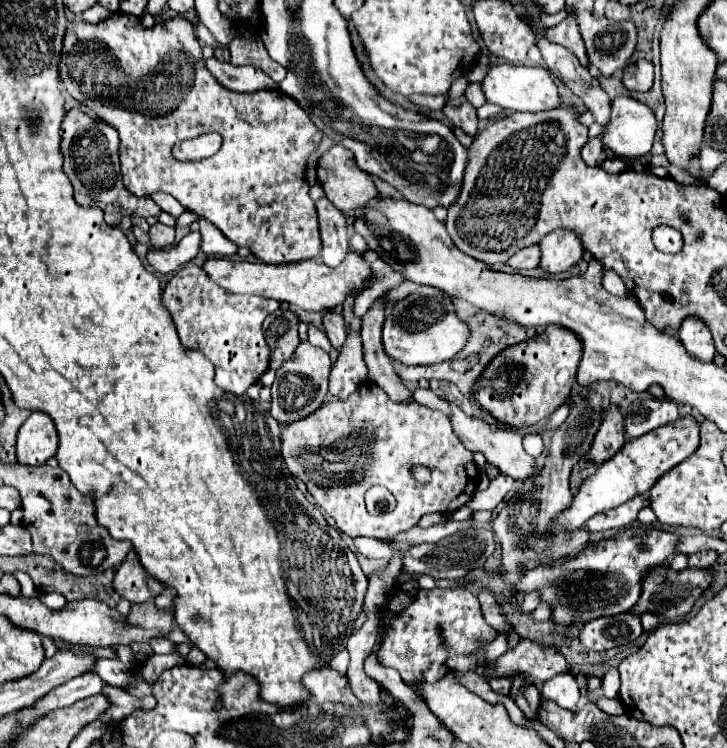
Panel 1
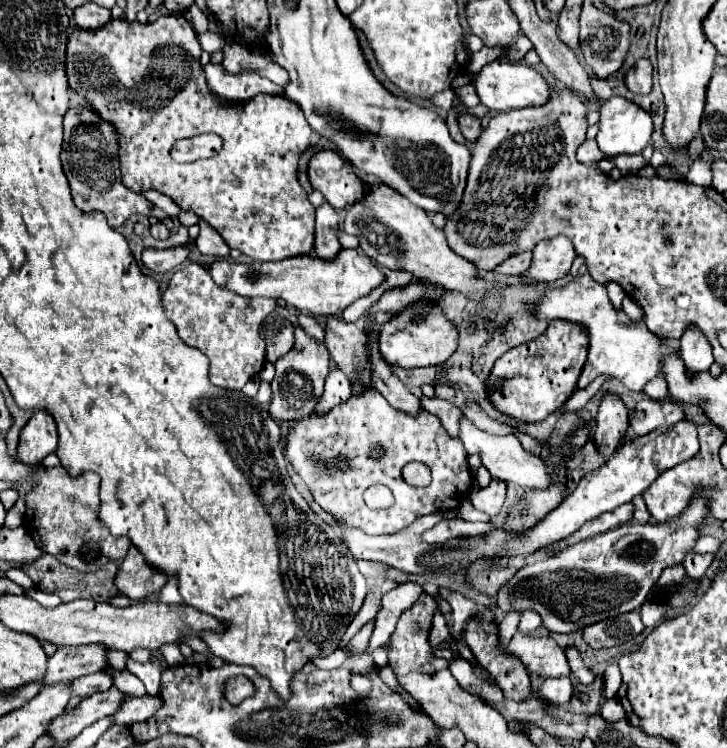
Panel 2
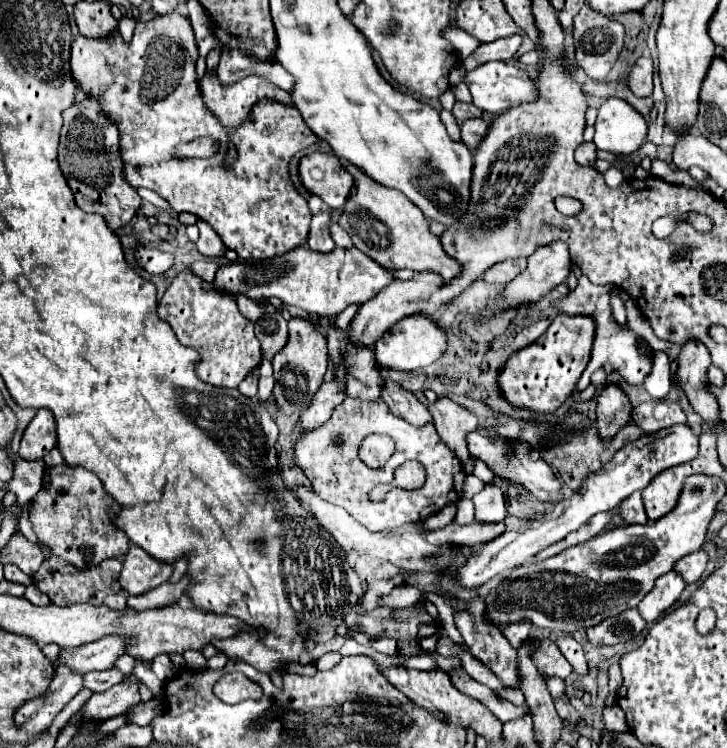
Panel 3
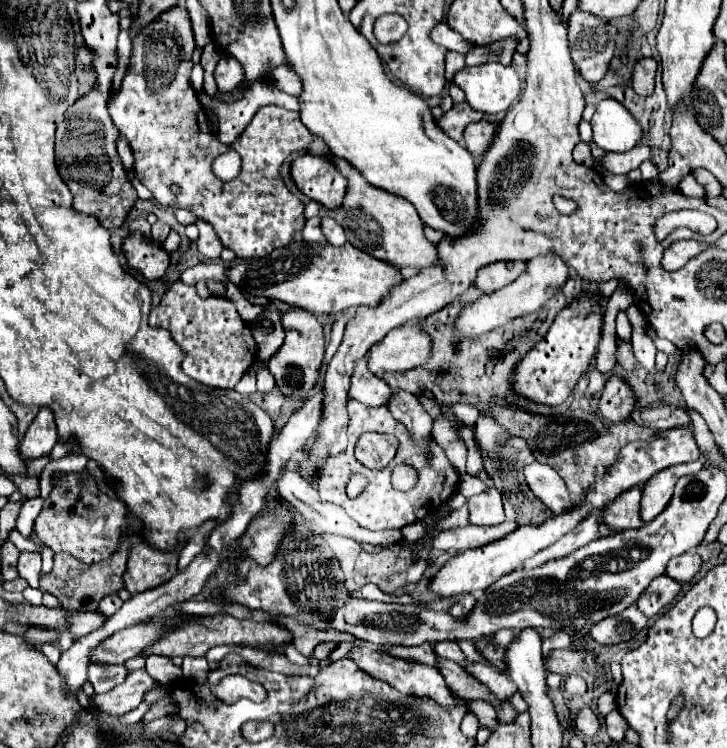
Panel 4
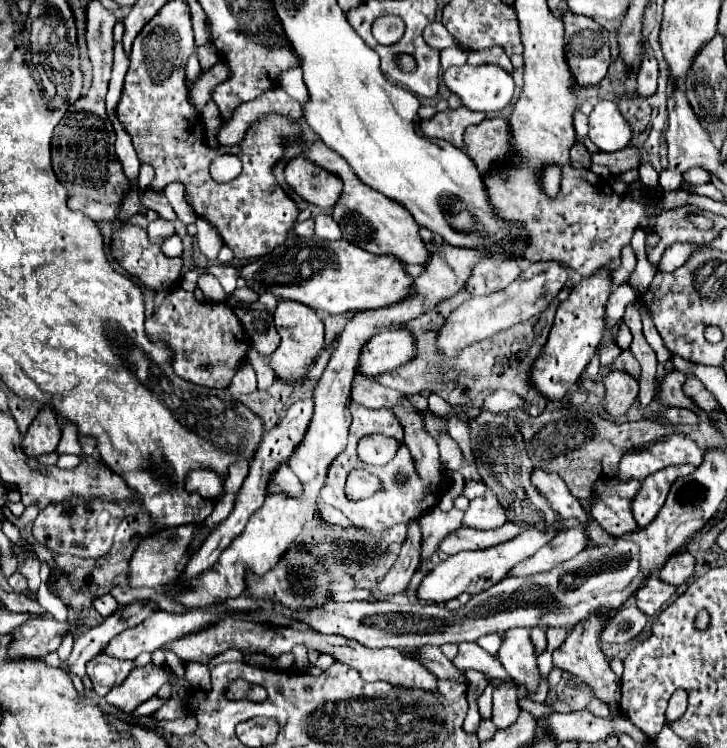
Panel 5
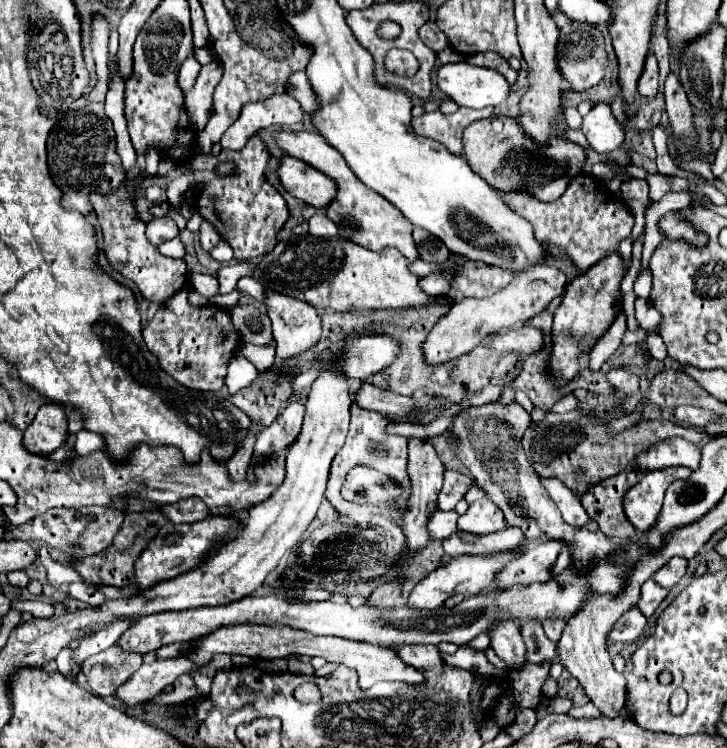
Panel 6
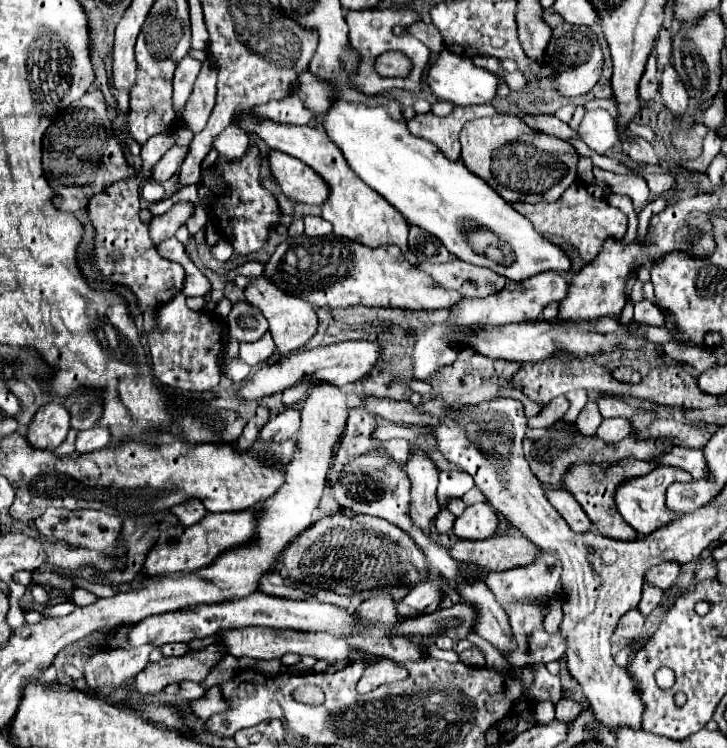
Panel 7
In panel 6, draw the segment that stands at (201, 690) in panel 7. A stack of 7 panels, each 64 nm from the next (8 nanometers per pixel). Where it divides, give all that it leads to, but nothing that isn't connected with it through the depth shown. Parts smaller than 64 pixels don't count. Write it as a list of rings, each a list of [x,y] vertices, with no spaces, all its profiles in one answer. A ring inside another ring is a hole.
[[[180,676],[174,682],[174,690],[170,693],[162,693],[149,701],[152,706],[172,705],[172,702],[188,702],[190,698],[198,696],[198,688],[190,676]]]

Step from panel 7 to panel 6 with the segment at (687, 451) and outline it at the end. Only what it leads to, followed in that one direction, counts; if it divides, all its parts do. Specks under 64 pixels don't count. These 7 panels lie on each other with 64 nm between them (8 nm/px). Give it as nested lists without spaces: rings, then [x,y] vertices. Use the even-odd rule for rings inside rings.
[[[674,438],[666,440],[662,444],[656,444],[650,448],[650,452],[644,452],[644,456],[638,456],[636,464],[632,464],[642,470],[660,470],[668,466],[684,466],[690,470],[698,470],[700,466],[700,448],[688,440]]]

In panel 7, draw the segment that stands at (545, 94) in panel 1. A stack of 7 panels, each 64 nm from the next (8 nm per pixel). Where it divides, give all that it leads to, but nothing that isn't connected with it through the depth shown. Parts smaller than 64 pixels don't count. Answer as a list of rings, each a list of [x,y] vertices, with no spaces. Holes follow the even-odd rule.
[[[446,48],[428,66],[424,80],[440,100],[452,102],[456,106],[474,106],[474,104],[490,102],[496,96],[496,84],[498,84],[498,78],[492,72],[488,72],[484,68],[478,68],[466,56],[454,56],[450,52],[446,52]]]

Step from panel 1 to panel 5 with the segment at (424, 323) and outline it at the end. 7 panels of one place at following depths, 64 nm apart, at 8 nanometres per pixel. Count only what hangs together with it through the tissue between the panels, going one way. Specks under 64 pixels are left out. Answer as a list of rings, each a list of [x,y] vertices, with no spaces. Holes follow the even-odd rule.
[[[382,328],[364,346],[356,372],[362,376],[378,376],[406,364],[414,356],[414,338],[402,328]]]

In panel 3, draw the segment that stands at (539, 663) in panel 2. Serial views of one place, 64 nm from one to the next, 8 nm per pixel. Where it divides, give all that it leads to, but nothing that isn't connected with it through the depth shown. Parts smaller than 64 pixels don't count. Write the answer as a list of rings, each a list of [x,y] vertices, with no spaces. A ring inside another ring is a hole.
[[[542,640],[540,646],[532,654],[533,660],[538,660],[538,668],[546,676],[560,676],[568,678],[572,672],[572,664],[564,658],[555,642]]]

